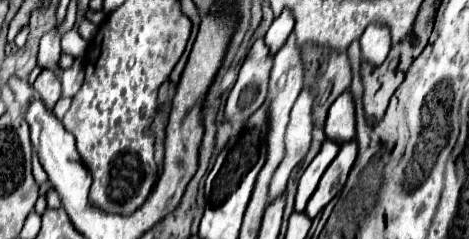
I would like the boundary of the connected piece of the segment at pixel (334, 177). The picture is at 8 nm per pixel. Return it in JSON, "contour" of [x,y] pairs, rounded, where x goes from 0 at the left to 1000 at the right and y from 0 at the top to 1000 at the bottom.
{"contour":[[[742,594],[725,619],[721,653],[712,661],[712,678],[691,720],[665,837],[657,845],[657,870],[652,870],[657,912],[674,912],[674,895],[721,812],[721,795],[733,787],[742,720],[759,669],[759,628],[763,628],[759,594]]]}

